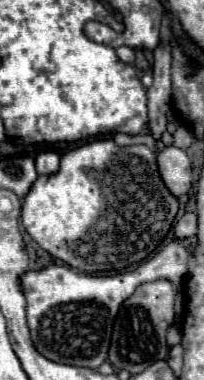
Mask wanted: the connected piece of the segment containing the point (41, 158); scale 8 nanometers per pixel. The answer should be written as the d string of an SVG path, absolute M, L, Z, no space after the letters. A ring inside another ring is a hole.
M43 151L43 153L39 153L37 157L35 157L35 165L37 165L37 171L43 175L43 173L47 173L47 175L51 175L51 173L55 173L57 169L59 169L59 153L55 153L55 151Z

